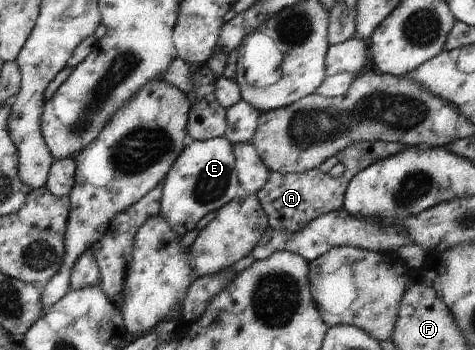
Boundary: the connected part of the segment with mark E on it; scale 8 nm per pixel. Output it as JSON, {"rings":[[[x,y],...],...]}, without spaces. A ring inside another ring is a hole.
{"rings":[[[225,136],[194,140],[187,144],[176,158],[163,183],[159,216],[168,221],[168,225],[178,237],[184,237],[204,215],[218,211],[243,193],[235,168],[232,144]]]}

